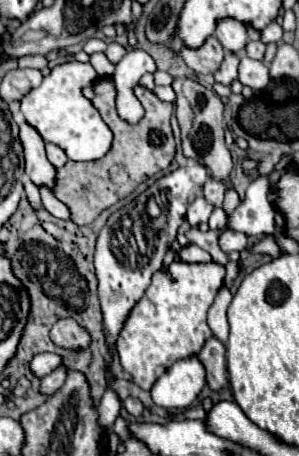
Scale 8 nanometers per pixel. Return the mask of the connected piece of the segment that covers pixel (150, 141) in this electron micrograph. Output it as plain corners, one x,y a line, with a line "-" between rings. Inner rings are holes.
111,77
97,79
93,89
95,89
95,97
91,103
101,113
103,121
109,125
115,139
113,139
111,151
103,159
93,161
93,163
67,161
57,171
55,197
71,209
71,219
77,225
91,225
99,217
101,211
109,209
119,199
127,197
139,183
143,183
151,175
167,169
175,155
175,141
173,141
171,125
169,125
169,119
173,113
171,103
161,101
153,91
137,85
133,91
135,91
135,97
143,105
145,115
137,125
131,125
117,115
117,107
115,107
117,89
115,89
115,83

